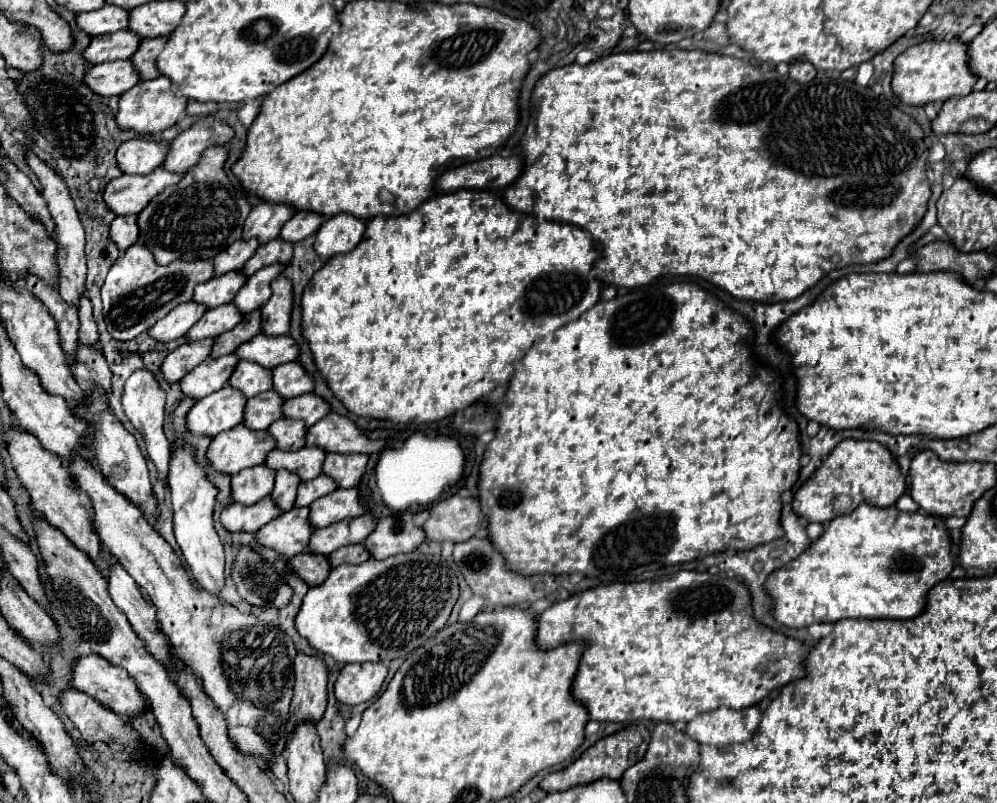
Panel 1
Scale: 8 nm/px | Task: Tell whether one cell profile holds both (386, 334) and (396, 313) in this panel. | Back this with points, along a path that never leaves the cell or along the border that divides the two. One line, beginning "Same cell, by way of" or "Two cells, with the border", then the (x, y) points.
Same cell, by way of (383, 331)

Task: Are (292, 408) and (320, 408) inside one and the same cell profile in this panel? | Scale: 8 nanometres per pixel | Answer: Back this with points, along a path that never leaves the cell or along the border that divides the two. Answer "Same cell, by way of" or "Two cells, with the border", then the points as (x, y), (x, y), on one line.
Same cell, by way of (302, 401), (319, 402)

